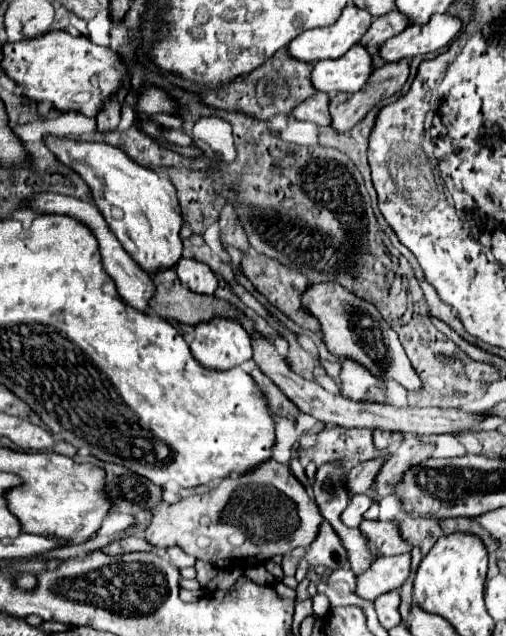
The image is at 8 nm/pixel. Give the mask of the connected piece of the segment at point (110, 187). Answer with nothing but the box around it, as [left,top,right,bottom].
[47,136,217,294]

